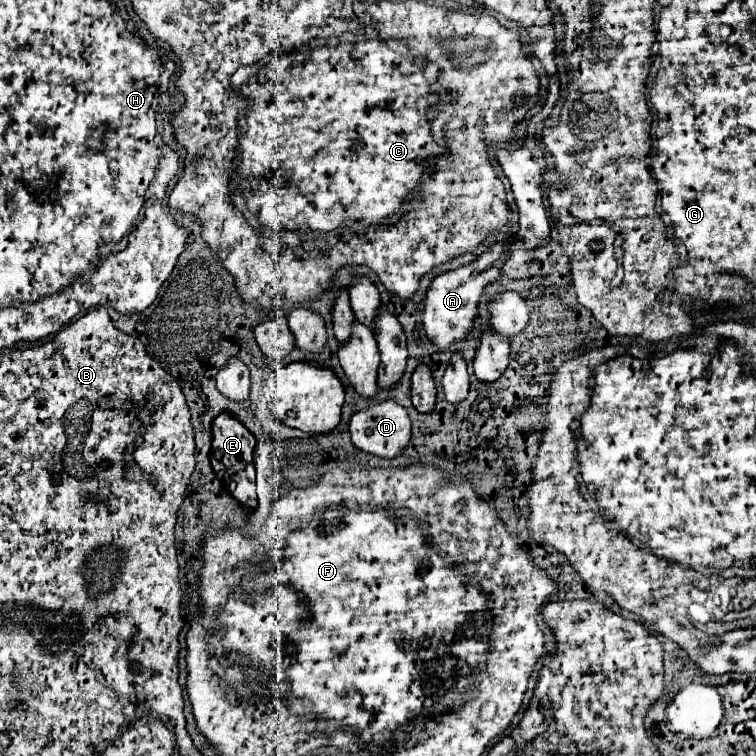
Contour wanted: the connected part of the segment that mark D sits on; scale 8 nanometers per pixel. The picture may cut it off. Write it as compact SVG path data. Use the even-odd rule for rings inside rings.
M386 399L386 401L380 401L376 405L370 405L368 409L356 411L348 423L354 447L368 451L368 453L374 453L374 455L384 457L384 459L392 459L392 457L402 453L402 449L410 441L410 427L412 425L410 425L406 409L402 405L398 405L394 399Z

